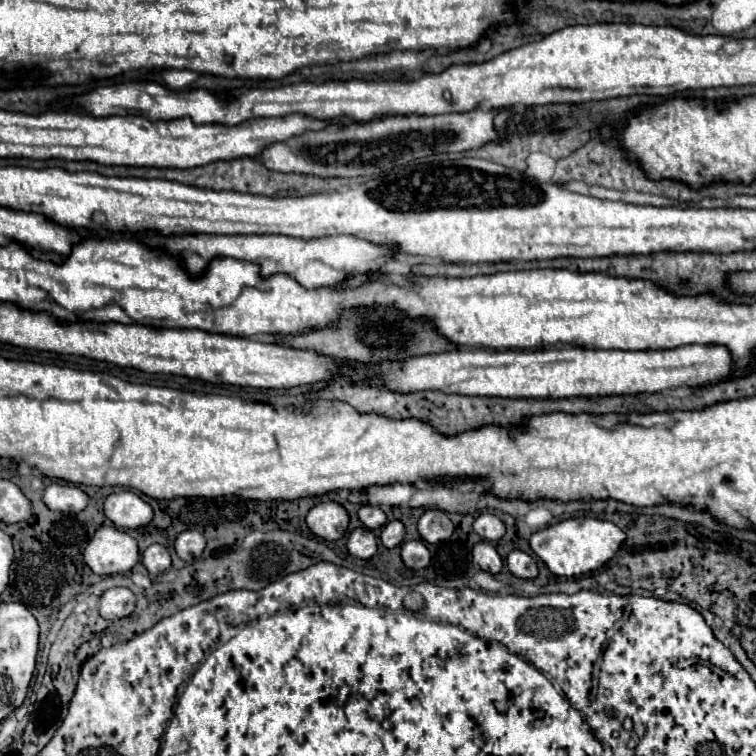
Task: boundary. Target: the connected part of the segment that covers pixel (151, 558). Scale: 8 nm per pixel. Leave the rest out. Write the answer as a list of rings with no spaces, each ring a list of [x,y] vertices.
[[[150,545],[142,553],[142,563],[150,575],[160,575],[170,567],[170,553],[164,545]]]

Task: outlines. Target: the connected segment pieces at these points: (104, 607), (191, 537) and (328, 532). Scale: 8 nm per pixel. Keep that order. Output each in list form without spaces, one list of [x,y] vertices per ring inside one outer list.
[[[112,587],[100,597],[100,615],[104,619],[128,617],[136,607],[136,595],[126,587]]]
[[[182,531],[176,539],[176,553],[180,559],[184,561],[194,561],[196,557],[202,555],[204,547],[206,547],[206,539],[198,533],[198,531]]]
[[[326,501],[326,503],[314,505],[308,511],[306,523],[314,535],[326,541],[338,541],[348,531],[350,517],[348,517],[348,511],[340,503]]]

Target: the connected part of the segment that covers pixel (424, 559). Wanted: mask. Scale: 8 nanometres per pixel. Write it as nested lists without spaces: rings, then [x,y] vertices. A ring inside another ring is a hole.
[[[406,541],[402,545],[402,561],[408,569],[424,569],[430,563],[430,551],[424,541]]]

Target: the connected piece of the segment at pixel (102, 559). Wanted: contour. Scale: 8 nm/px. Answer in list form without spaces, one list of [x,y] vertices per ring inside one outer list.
[[[100,527],[84,549],[86,565],[98,575],[126,573],[138,559],[140,551],[136,539],[116,527]]]

